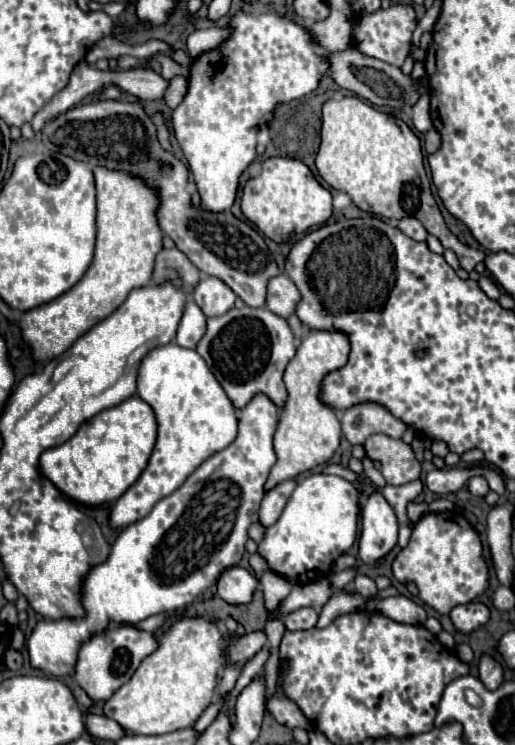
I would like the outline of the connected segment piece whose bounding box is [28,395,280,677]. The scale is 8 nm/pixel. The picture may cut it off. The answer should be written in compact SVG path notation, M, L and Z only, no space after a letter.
M256 395L244 409L238 411L238 437L220 453L206 459L180 489L164 497L154 505L150 515L128 525L118 539L114 541L110 555L104 563L92 567L82 581L80 599L84 607L84 617L64 617L64 619L44 619L38 621L32 635L28 637L28 655L30 667L40 669L54 677L72 677L74 665L78 659L78 649L82 643L92 639L98 633L104 633L112 621L136 625L152 615L174 611L190 605L198 595L216 585L222 571L238 565L246 551L248 527L258 521L260 501L264 497L264 485L270 475L270 469L276 463L274 453L274 433L278 427L278 407L266 397Z

